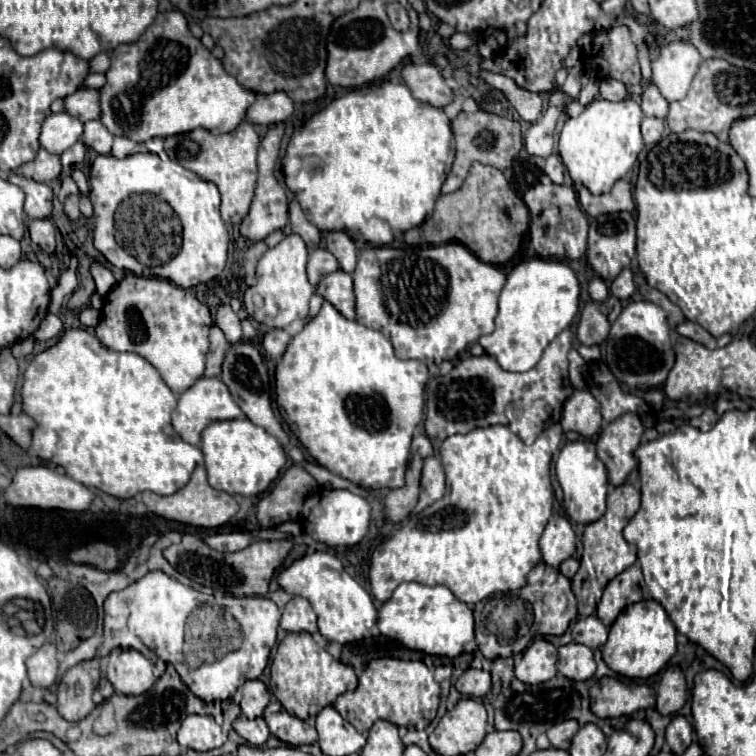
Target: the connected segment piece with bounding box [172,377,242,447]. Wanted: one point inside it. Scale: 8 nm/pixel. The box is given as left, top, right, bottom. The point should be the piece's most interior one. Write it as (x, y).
(207, 400)

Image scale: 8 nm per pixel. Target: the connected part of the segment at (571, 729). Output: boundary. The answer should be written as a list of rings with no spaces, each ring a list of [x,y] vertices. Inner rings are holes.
[[[574,719],[562,721],[562,723],[556,723],[556,725],[552,725],[548,729],[548,739],[550,739],[552,747],[556,747],[556,749],[568,749],[570,741],[576,735],[578,729],[580,729],[578,721],[574,721]]]

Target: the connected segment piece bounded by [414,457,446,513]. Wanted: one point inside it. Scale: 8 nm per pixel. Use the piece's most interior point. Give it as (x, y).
(432, 486)

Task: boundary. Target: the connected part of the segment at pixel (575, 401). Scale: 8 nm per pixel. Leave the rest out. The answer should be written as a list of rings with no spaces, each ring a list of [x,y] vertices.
[[[574,391],[566,401],[562,409],[562,419],[560,419],[562,429],[576,431],[582,437],[594,437],[600,427],[602,427],[602,415],[600,415],[600,405],[594,399],[590,391]]]

